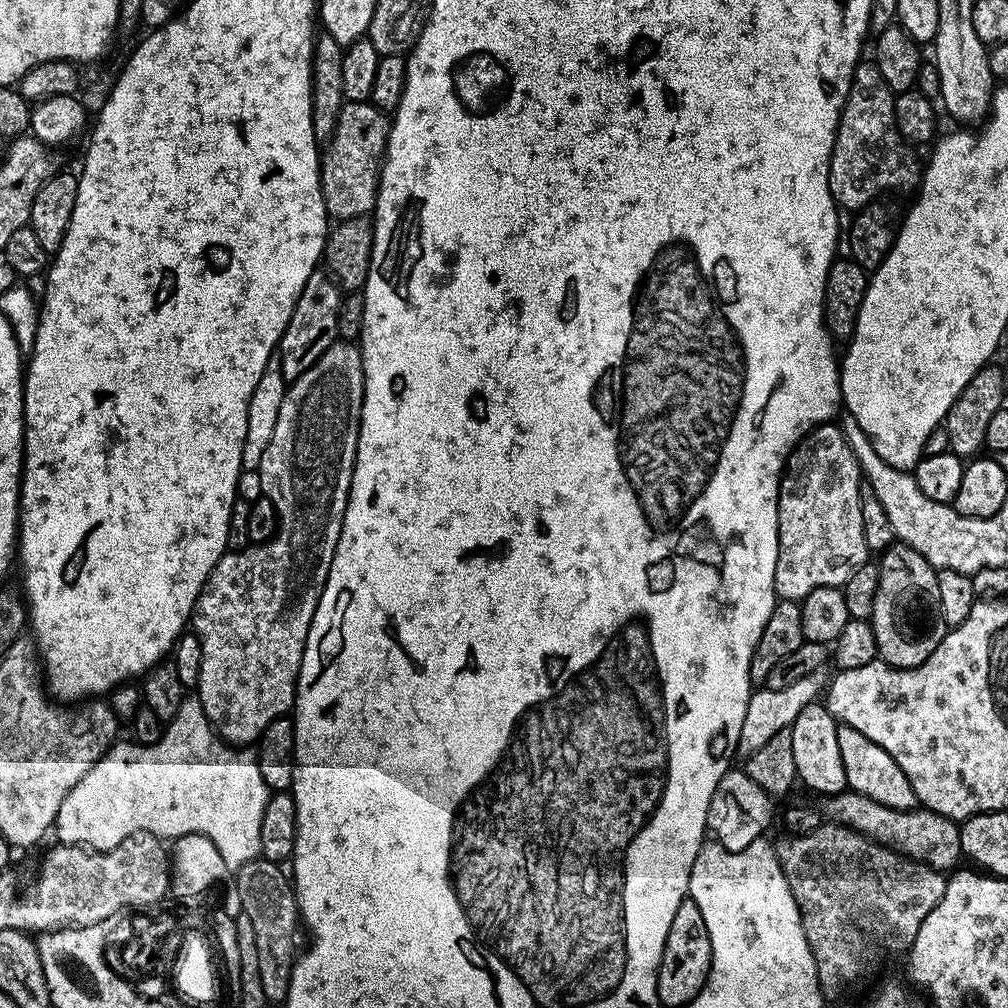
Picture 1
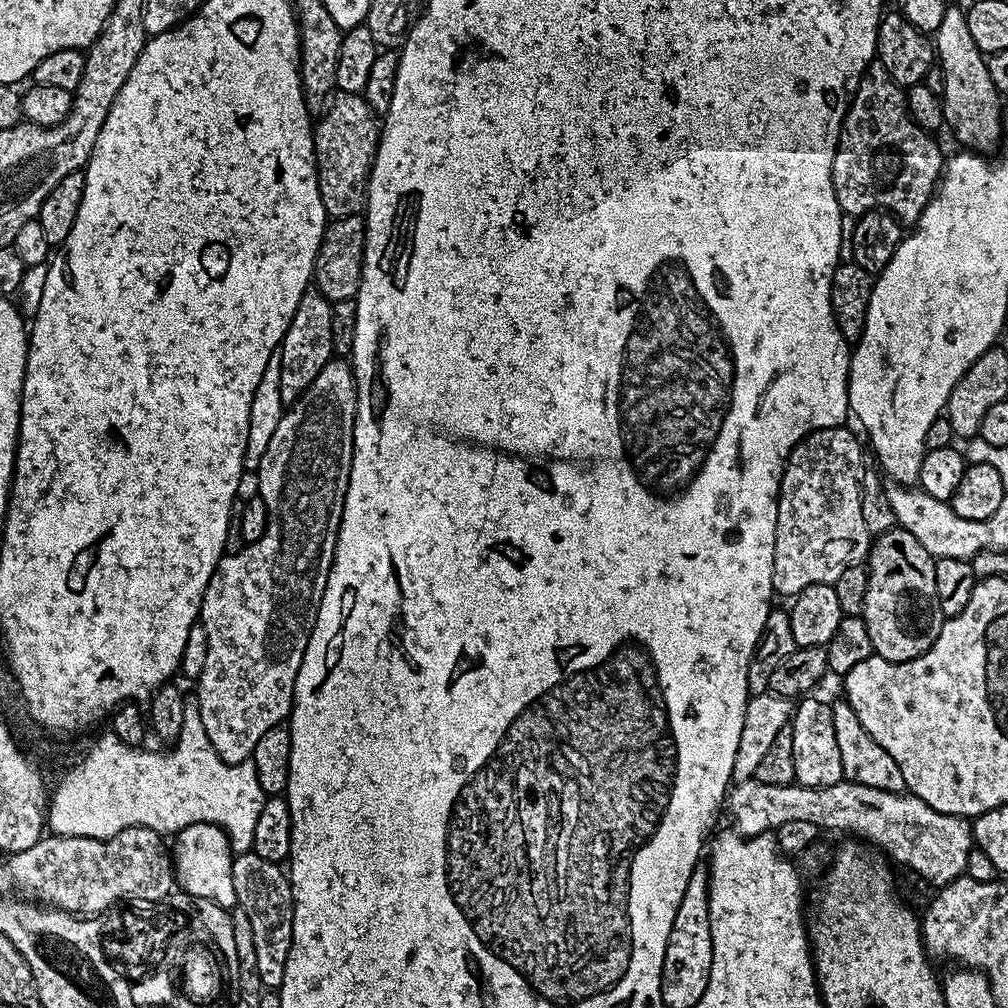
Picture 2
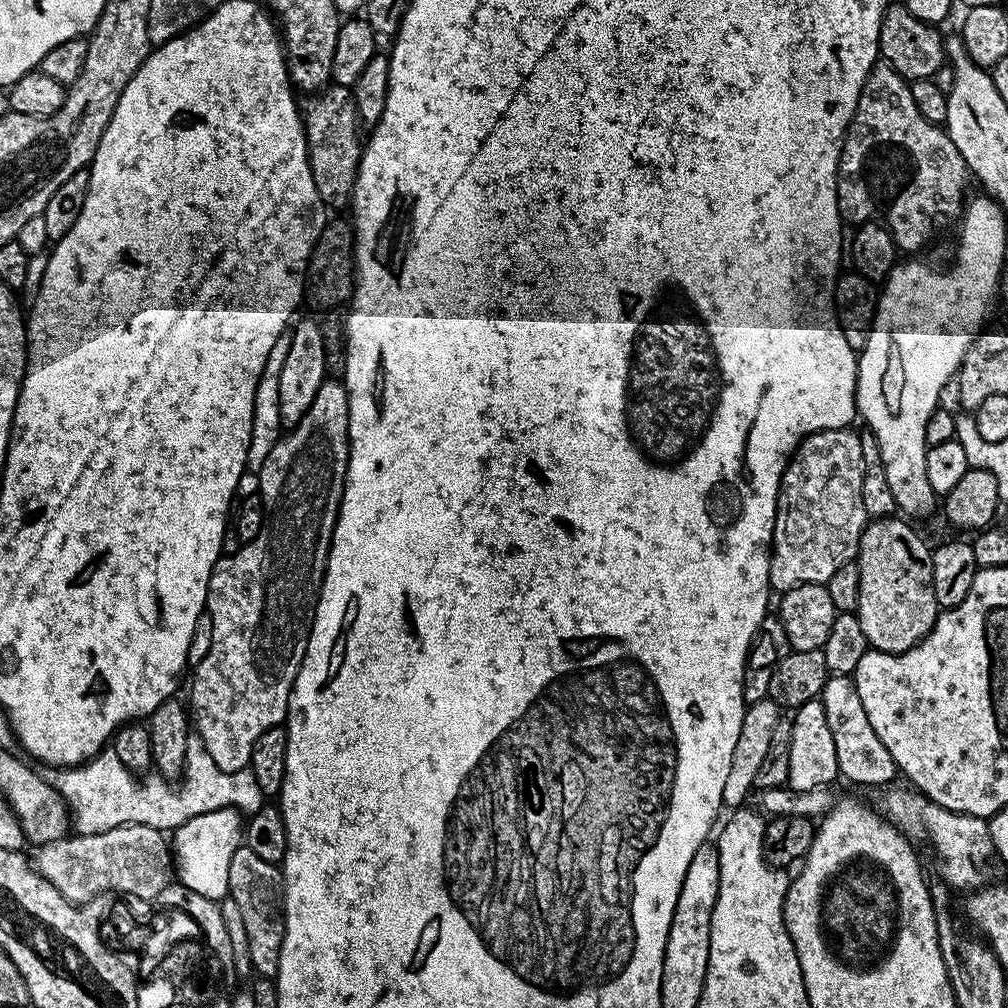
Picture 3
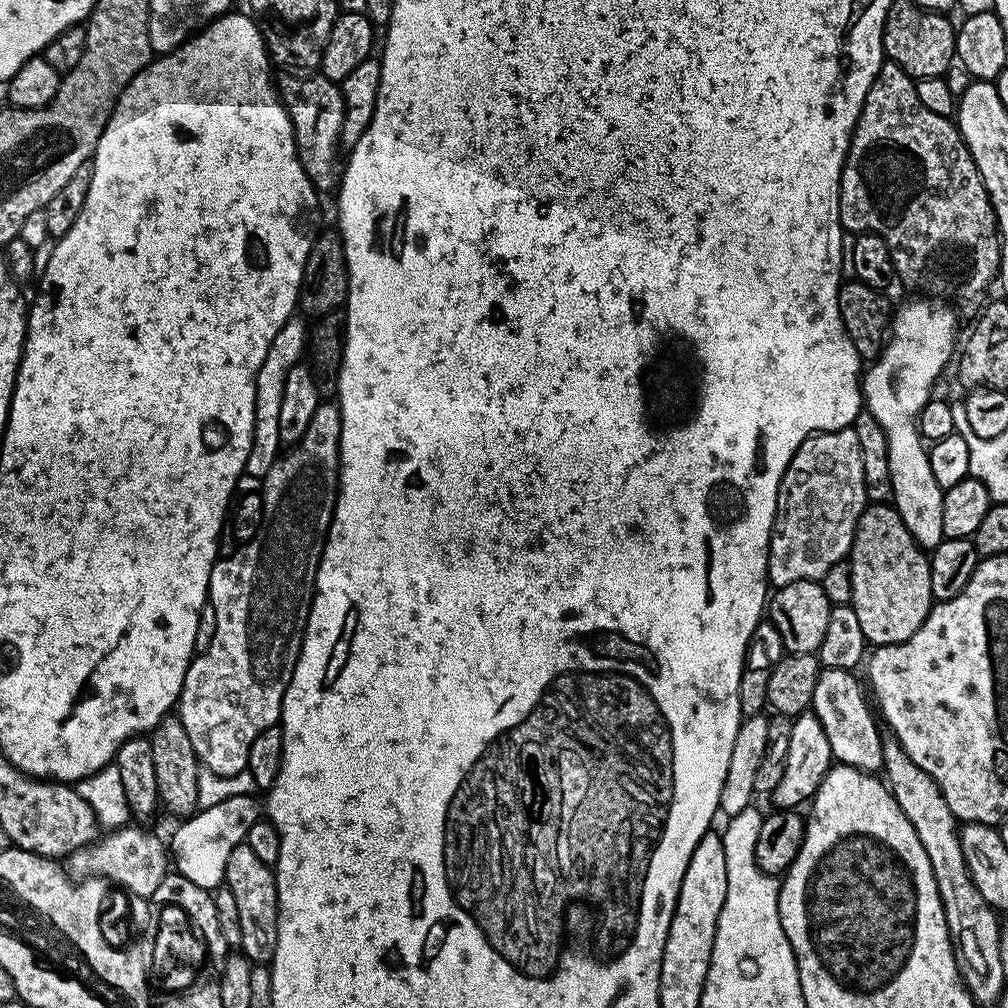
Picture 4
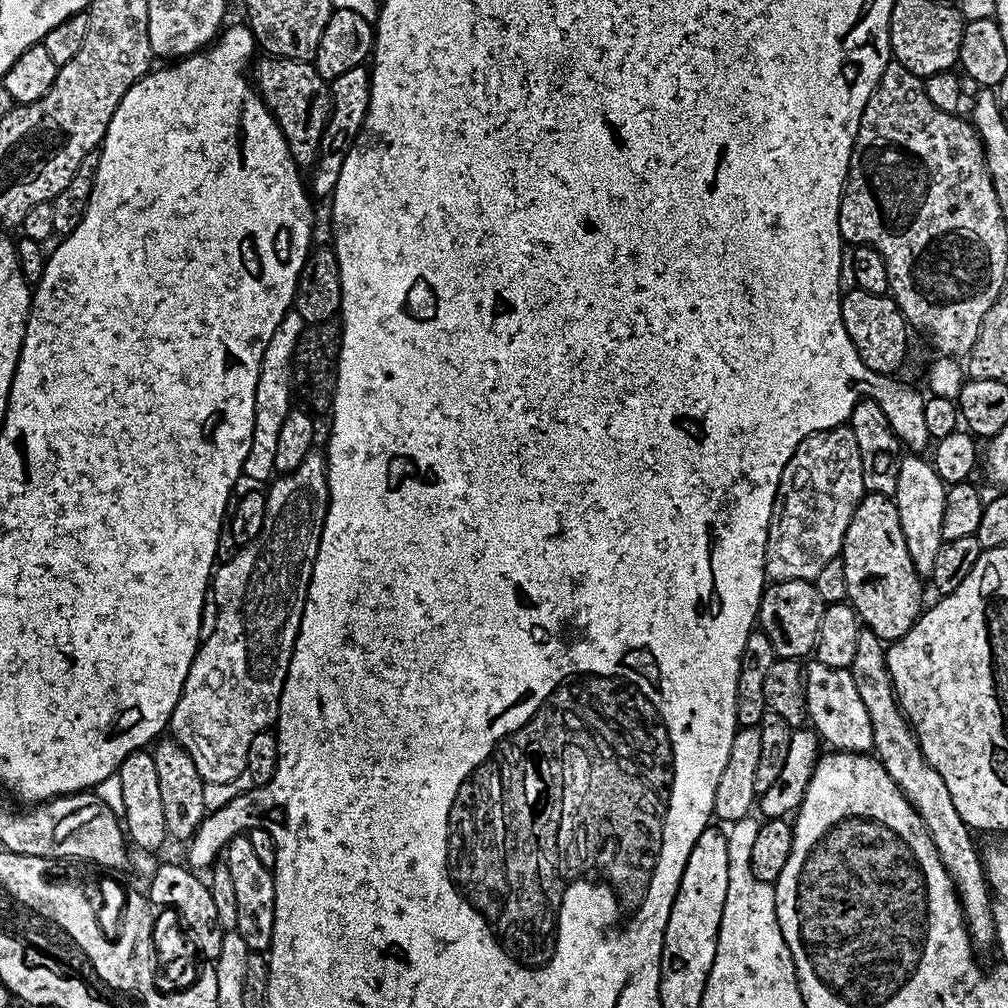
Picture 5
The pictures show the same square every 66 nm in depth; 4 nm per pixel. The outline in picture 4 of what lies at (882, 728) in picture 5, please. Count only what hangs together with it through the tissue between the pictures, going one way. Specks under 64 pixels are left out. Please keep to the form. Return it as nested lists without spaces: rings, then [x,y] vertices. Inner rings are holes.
[[[896,739],[884,740],[882,754],[882,772],[888,787],[892,790],[892,796],[898,802],[898,806],[902,806],[902,814],[910,818],[926,854],[930,854],[930,868],[934,870],[938,882],[938,892],[946,914],[946,926],[952,946],[956,949],[956,965],[960,971],[960,978],[977,1005],[995,1005],[999,1001],[1000,993],[1006,988],[1006,973],[1002,970],[1000,953],[1002,929],[996,921],[997,909],[991,908],[982,898],[978,886],[974,886],[972,876],[968,872],[966,858],[960,845],[960,828],[956,815],[950,810],[938,782],[934,782],[934,778],[930,778],[926,770],[910,762],[910,758]]]

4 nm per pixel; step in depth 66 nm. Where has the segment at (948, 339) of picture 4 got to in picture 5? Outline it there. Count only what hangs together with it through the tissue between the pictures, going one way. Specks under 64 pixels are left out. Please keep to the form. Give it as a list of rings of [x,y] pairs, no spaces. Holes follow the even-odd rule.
[[[908,454],[901,459],[894,499],[898,506],[898,518],[902,522],[902,534],[906,538],[906,550],[910,550],[910,558],[916,571],[924,578],[931,577],[934,558],[938,558],[938,550],[944,543],[942,514],[946,496],[946,485],[942,482],[942,478],[938,478],[931,463],[923,455]]]

